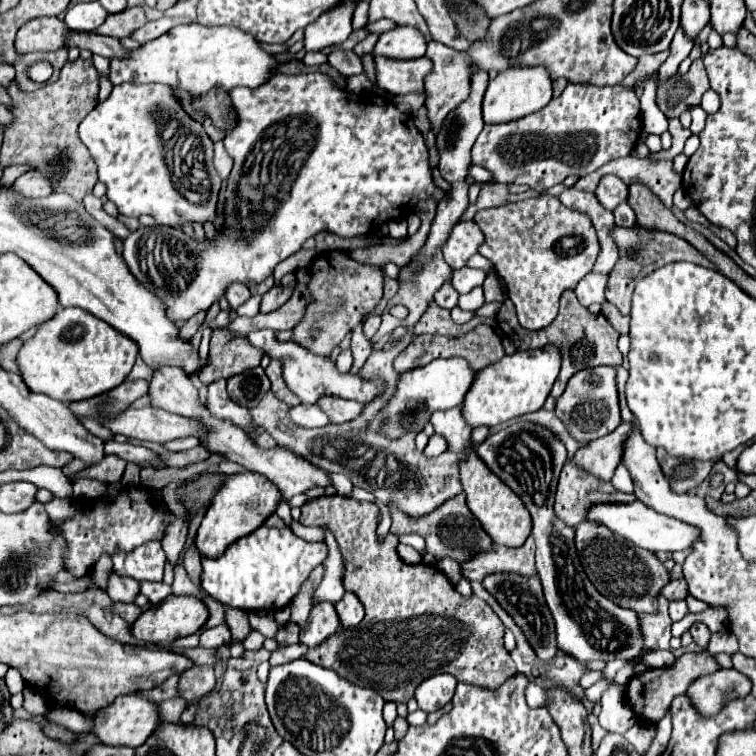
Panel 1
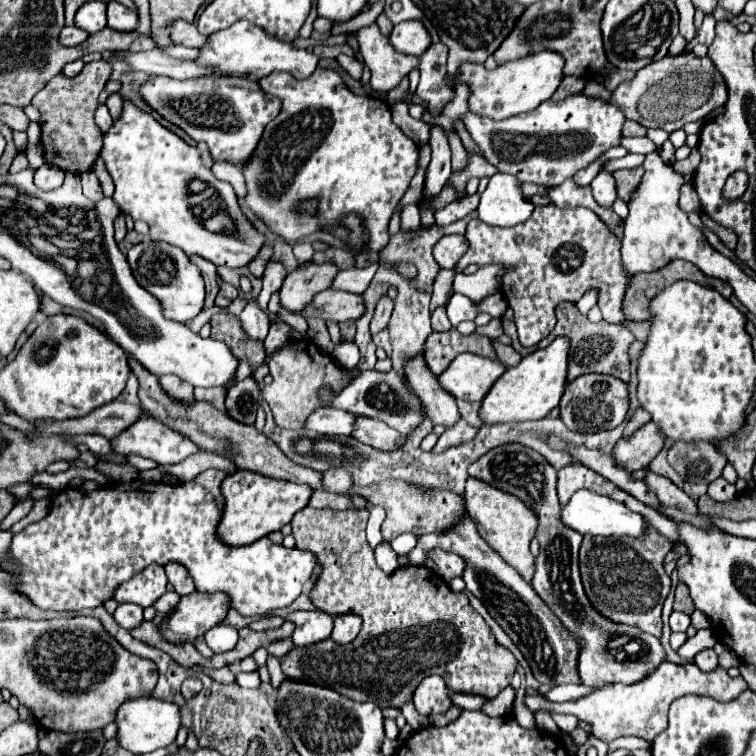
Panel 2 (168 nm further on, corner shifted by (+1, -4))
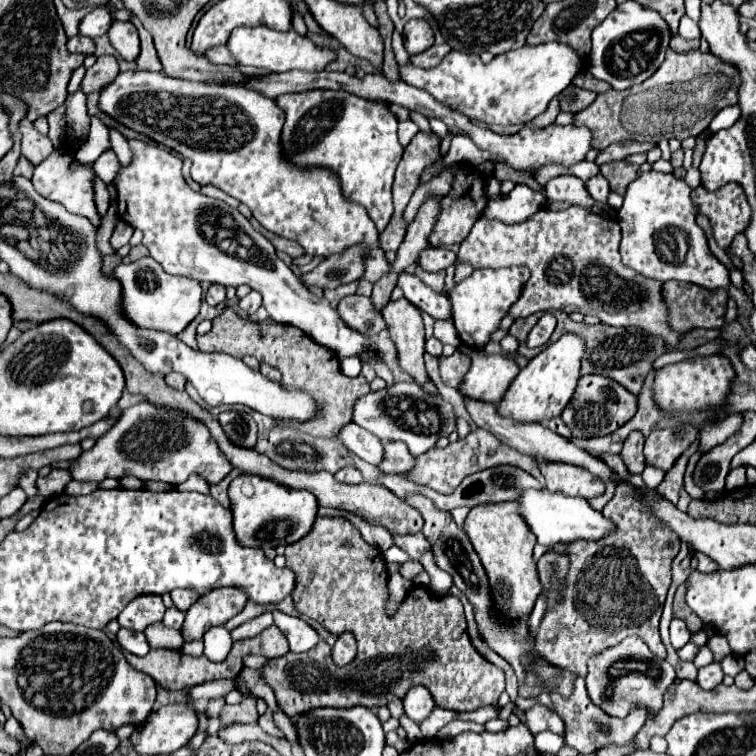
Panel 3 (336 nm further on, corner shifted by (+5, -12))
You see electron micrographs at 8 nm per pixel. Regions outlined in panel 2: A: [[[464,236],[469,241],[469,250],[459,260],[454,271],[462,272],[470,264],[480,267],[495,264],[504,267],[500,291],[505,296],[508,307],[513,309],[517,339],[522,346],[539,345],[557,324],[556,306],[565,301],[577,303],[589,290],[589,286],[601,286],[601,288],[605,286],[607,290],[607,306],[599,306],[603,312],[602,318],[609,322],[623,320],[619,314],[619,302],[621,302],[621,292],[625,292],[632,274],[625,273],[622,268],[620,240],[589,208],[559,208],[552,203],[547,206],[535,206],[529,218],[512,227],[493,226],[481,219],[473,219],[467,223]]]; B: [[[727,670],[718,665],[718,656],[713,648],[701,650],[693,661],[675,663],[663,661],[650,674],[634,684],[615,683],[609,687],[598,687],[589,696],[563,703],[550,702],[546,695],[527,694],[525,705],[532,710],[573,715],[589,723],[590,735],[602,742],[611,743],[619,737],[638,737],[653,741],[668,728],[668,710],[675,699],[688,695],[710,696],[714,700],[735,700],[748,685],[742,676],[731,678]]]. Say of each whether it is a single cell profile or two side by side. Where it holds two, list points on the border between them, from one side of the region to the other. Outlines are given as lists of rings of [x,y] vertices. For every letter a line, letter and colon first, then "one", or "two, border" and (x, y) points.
A: one
B: two, border (693, 660), (704, 671), (713, 669), (717, 664)

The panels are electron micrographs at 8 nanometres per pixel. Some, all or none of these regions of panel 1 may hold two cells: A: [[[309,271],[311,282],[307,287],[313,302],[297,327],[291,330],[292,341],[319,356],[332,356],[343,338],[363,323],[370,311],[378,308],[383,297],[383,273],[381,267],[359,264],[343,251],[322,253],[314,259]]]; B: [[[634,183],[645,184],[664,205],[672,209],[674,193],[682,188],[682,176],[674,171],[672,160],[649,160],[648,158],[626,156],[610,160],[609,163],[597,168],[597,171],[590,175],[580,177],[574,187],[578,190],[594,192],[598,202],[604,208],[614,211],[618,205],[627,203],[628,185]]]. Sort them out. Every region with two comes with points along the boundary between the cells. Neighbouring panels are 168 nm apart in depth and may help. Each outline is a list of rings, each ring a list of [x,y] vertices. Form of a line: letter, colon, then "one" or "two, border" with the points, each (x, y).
A: one
B: two, border (627, 185), (616, 175), (605, 174), (597, 182), (594, 191)

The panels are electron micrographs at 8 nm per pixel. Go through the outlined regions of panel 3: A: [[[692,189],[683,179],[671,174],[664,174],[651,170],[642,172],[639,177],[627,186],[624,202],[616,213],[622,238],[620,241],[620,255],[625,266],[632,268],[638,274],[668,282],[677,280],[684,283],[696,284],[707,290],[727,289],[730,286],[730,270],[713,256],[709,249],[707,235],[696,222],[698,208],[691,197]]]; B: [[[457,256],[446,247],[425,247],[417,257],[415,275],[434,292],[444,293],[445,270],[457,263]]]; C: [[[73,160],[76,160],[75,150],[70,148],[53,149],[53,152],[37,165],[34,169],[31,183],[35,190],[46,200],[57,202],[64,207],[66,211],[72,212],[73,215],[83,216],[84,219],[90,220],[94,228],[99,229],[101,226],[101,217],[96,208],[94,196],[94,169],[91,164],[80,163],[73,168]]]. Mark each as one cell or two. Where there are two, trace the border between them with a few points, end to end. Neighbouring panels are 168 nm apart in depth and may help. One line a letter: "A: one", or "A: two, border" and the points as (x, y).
A: one
B: two, border (418, 267), (426, 271), (444, 271)
C: one

